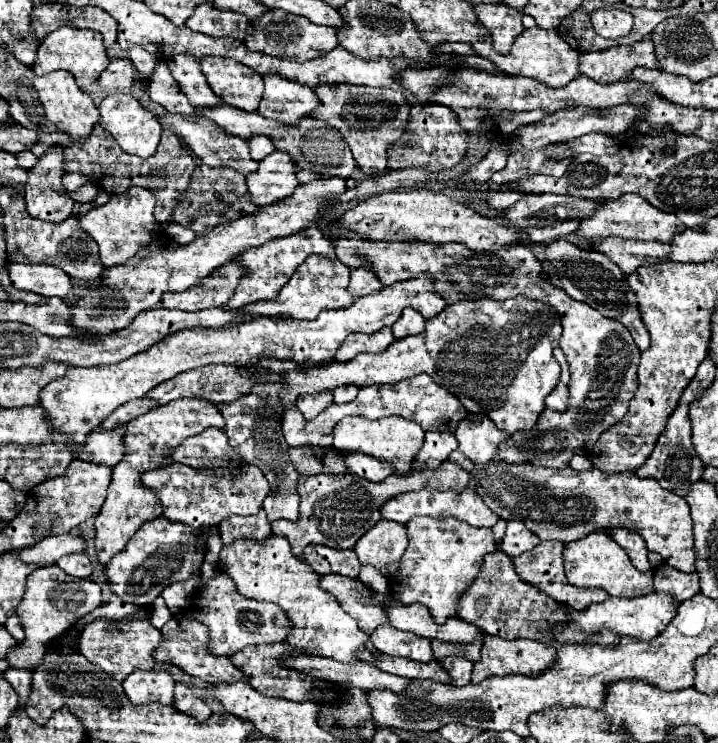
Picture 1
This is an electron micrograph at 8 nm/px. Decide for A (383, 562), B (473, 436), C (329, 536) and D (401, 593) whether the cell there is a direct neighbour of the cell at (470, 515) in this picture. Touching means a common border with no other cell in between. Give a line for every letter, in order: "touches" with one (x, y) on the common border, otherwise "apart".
A: touches (393, 521)
B: apart
C: touches (417, 490)
D: touches (449, 516)

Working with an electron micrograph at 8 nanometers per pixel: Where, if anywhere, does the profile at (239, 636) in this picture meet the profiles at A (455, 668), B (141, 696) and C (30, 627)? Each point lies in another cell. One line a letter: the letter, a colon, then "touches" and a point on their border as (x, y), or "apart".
A: apart
B: apart
C: apart

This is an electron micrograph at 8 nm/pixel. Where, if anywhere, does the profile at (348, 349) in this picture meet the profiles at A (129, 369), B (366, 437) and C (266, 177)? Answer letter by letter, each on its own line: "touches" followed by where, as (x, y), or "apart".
A: touches (360, 332)
B: apart
C: apart

